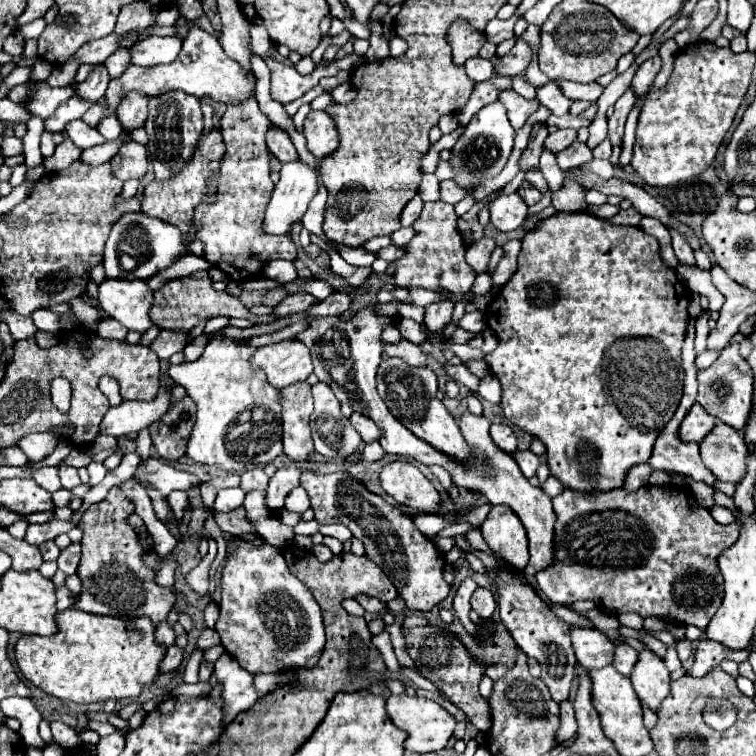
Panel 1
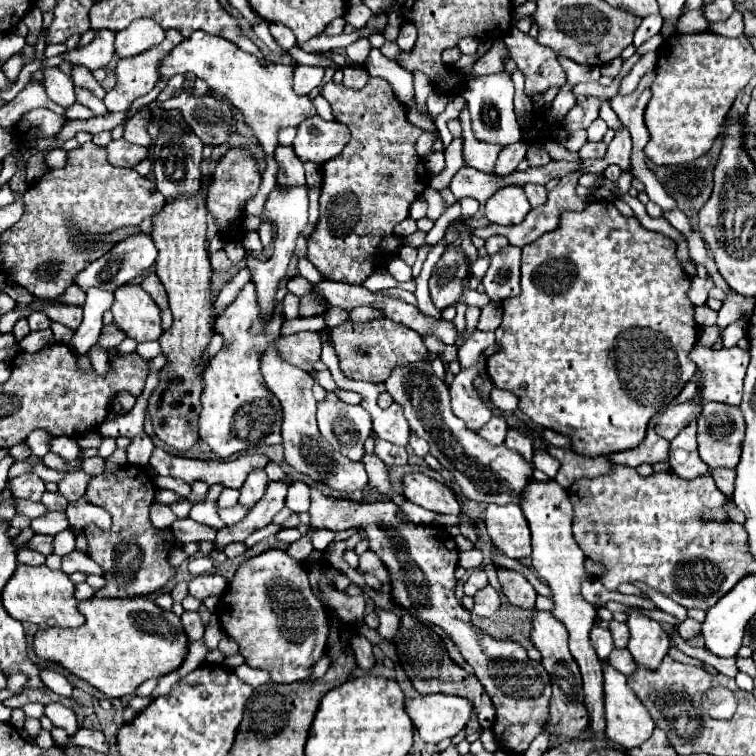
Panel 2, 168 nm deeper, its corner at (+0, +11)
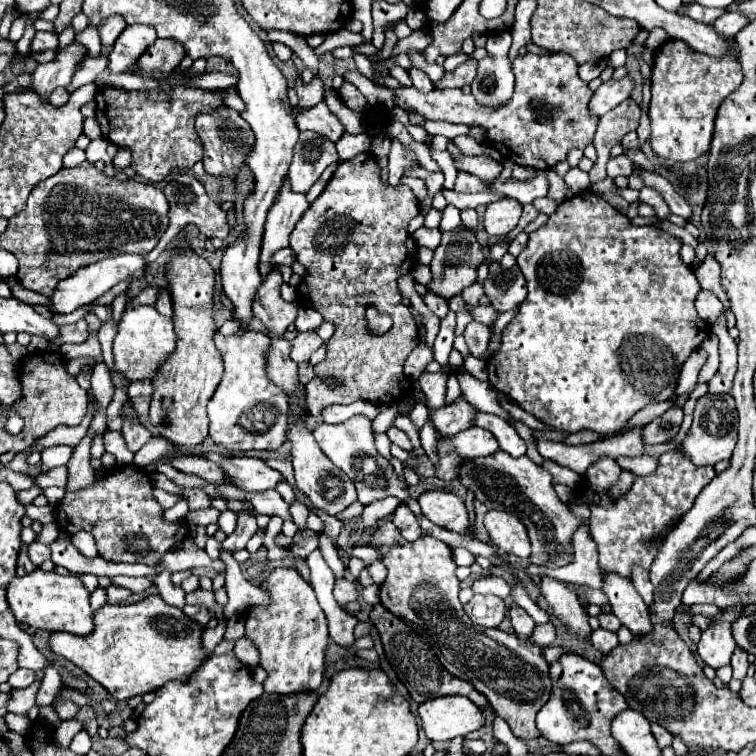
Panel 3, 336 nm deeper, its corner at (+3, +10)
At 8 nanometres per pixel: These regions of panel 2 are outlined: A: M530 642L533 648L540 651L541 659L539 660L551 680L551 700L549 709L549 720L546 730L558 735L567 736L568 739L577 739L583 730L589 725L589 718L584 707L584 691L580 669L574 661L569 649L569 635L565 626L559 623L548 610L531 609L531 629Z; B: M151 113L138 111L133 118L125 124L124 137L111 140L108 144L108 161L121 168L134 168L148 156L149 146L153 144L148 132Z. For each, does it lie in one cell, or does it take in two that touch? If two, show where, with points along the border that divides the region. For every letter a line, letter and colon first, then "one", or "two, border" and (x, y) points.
A: one
B: two, border (123, 138), (136, 143), (148, 147)

